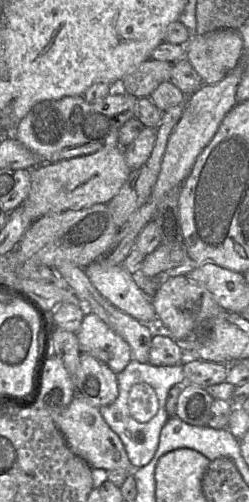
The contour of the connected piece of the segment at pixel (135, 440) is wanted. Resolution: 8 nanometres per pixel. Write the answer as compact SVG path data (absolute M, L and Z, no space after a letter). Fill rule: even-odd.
M131 360L127 367L117 374L117 382L119 390L117 399L112 404L99 408L99 411L108 426L121 439L132 466L134 468L140 468L147 465L154 457L161 430L169 419L165 409L169 390L173 386L183 386L186 383L183 363L174 366L152 366L149 363L140 363L136 360Z

